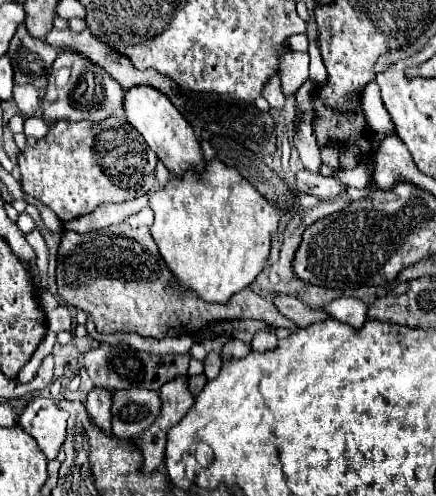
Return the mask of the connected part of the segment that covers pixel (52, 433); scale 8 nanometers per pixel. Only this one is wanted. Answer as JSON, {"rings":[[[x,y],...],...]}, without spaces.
{"rings":[[[38,396],[24,406],[18,422],[38,442],[44,456],[54,460],[66,438],[66,418],[68,414],[52,398]]]}

